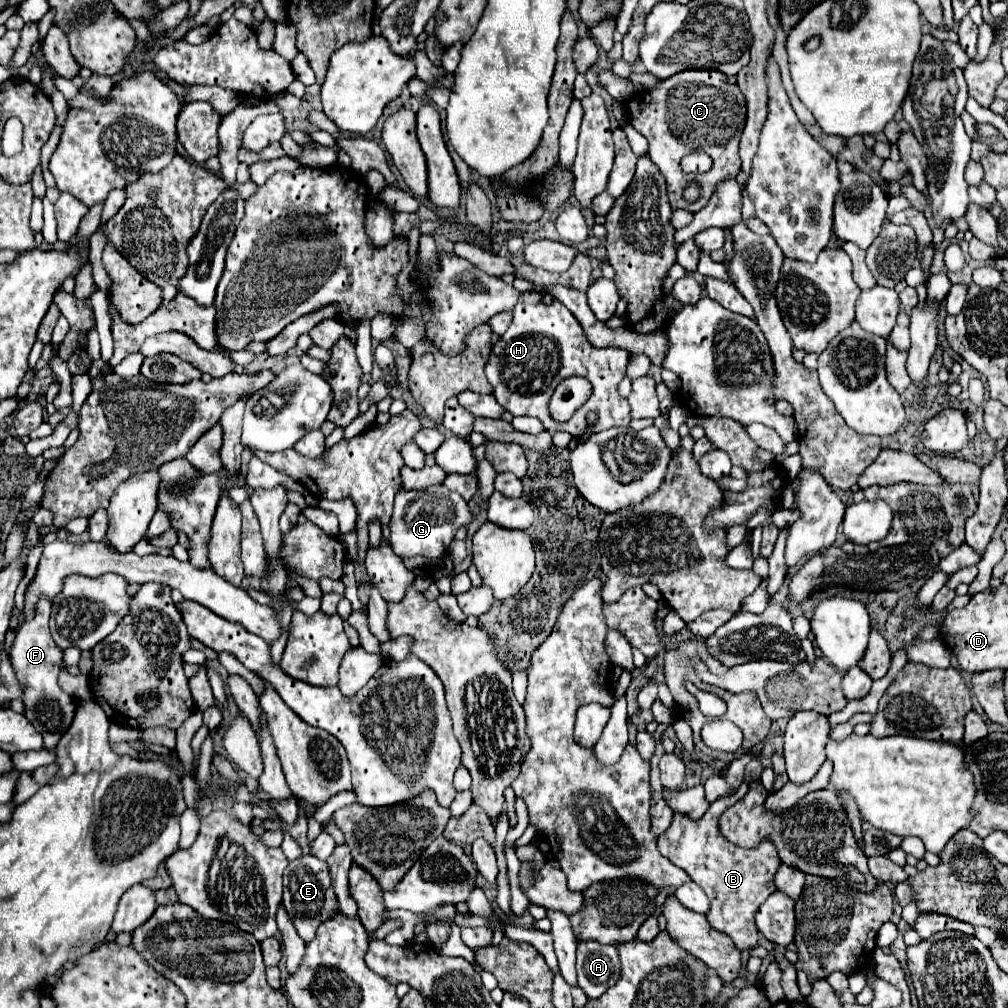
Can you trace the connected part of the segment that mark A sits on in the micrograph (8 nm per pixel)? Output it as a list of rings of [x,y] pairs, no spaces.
[[[596,941],[578,943],[576,953],[578,985],[590,999],[598,999],[620,979],[620,957],[614,945]]]

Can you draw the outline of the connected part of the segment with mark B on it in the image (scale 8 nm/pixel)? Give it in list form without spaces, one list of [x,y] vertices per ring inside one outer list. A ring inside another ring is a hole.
[[[742,783],[736,793],[716,799],[706,811],[706,815],[698,821],[688,819],[688,815],[684,813],[674,813],[672,825],[666,829],[666,833],[658,837],[660,853],[668,857],[674,865],[684,869],[690,879],[700,885],[700,889],[708,895],[710,909],[708,913],[704,913],[708,923],[718,931],[728,933],[740,951],[750,951],[758,945],[758,929],[754,923],[754,915],[758,907],[776,891],[772,879],[782,863],[776,847],[768,837],[754,849],[740,849],[720,835],[718,817],[730,805],[740,801],[746,795],[748,787],[748,783]]]

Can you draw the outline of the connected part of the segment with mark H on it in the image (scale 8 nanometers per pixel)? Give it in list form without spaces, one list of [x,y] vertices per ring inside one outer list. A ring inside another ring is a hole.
[[[526,291],[518,305],[514,307],[514,319],[508,327],[508,331],[492,345],[492,353],[486,361],[484,373],[488,383],[494,389],[494,397],[498,399],[500,405],[504,405],[506,411],[510,411],[512,415],[530,415],[530,417],[538,417],[540,421],[546,423],[546,431],[556,433],[556,431],[568,431],[574,437],[578,437],[586,425],[588,425],[588,413],[598,413],[594,431],[604,431],[610,429],[614,425],[620,427],[628,427],[630,423],[630,411],[628,411],[628,401],[624,397],[618,395],[616,387],[622,381],[622,377],[626,375],[626,365],[628,365],[630,353],[624,349],[594,349],[588,339],[584,339],[584,331],[580,327],[580,323],[576,321],[576,317],[564,307],[560,305],[550,293],[538,293],[538,291]],[[568,377],[586,377],[592,385],[592,395],[590,399],[572,415],[572,419],[558,423],[552,419],[548,409],[549,401],[552,399],[554,389],[558,387],[558,383],[562,383]]]

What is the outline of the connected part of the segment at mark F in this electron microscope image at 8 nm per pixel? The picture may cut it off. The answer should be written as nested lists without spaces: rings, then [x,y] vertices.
[[[40,599],[36,617],[32,621],[22,621],[14,639],[14,645],[10,649],[10,663],[16,671],[16,677],[20,679],[20,685],[24,687],[24,705],[26,705],[26,717],[28,721],[42,733],[44,737],[44,747],[52,751],[64,731],[70,727],[74,711],[76,711],[76,701],[70,695],[64,695],[58,687],[58,675],[66,667],[64,665],[64,651],[54,643],[50,635],[50,609],[52,603],[48,599]]]

